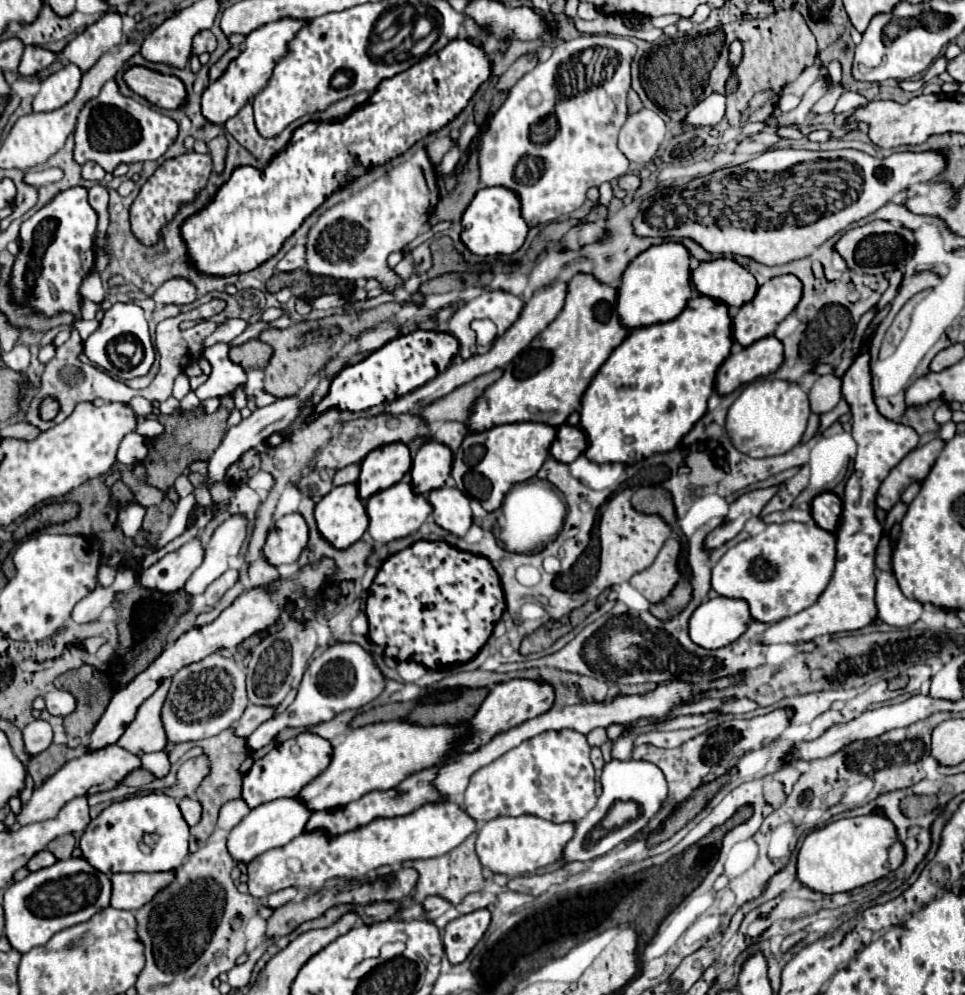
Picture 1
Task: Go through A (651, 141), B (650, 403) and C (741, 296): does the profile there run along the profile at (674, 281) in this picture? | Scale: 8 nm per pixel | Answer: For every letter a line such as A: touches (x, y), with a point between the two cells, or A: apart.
A: apart
B: touches (666, 320)
C: touches (690, 282)

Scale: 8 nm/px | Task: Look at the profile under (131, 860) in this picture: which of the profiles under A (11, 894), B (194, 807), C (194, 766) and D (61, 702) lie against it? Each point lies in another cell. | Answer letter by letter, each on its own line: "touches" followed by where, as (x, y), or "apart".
A: touches (93, 867)
B: touches (182, 815)
C: touches (169, 796)
D: apart

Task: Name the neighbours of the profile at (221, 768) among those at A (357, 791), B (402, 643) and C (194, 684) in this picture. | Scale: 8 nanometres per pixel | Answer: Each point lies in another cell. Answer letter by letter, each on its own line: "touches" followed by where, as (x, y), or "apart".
A: apart
B: apart
C: touches (215, 735)

